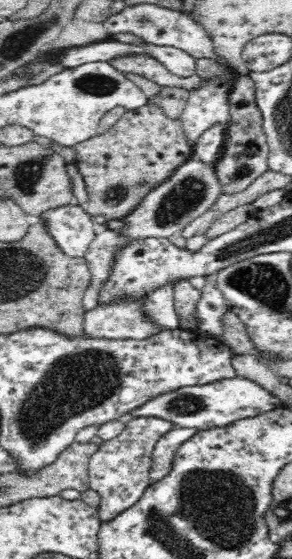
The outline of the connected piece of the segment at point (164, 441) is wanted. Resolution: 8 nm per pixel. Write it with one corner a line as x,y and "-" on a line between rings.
175,426
173,430
166,432
164,436
158,440
152,453
153,462
149,471
153,483
161,480
161,478
165,478
165,475
169,474
177,450
187,442
187,440
193,438
197,431
199,431
198,428

